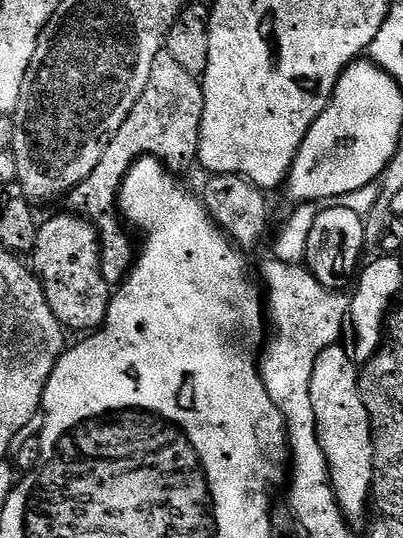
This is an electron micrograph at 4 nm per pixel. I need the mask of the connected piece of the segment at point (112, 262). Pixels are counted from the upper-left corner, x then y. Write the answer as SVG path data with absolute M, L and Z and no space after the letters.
M166 50L159 52L157 58L153 58L149 82L145 82L145 90L141 90L137 106L129 110L129 118L125 118L121 130L113 134L113 142L105 146L101 162L93 166L93 174L89 174L89 178L85 178L67 193L65 203L71 207L68 209L90 220L99 233L99 264L103 267L103 277L107 284L122 284L137 259L136 241L135 244L131 241L132 233L125 227L117 207L119 187L123 185L127 171L142 156L152 156L153 159L160 160L167 167L167 171L176 174L184 174L191 167L194 169L199 158L199 135L204 110L202 83L189 74L189 70L184 70L174 60L173 54Z

